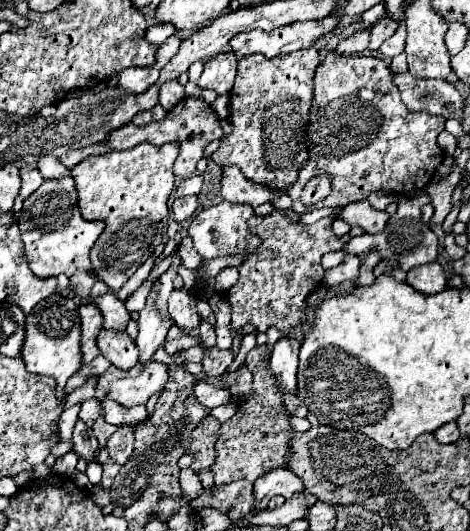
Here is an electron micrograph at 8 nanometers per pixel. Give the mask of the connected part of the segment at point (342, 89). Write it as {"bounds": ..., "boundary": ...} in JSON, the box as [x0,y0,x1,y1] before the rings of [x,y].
{"bounds":[290,52,444,208],"boundary":[[[330,52],[314,76],[314,98],[306,126],[310,160],[302,164],[290,190],[296,186],[302,190],[312,176],[328,172],[334,186],[322,206],[330,208],[366,200],[368,194],[378,190],[418,194],[428,186],[436,166],[444,160],[444,152],[436,144],[444,122],[442,116],[410,114],[406,110],[392,82],[392,70],[382,58],[338,56]]]}

